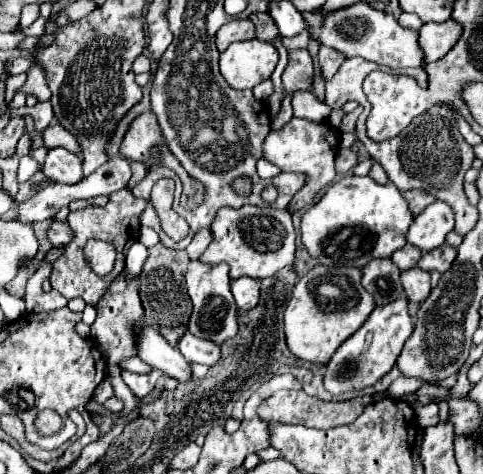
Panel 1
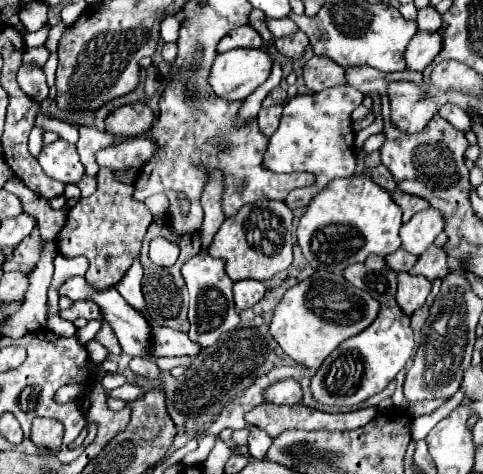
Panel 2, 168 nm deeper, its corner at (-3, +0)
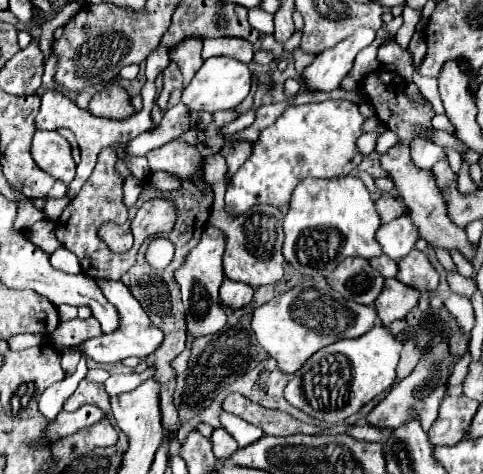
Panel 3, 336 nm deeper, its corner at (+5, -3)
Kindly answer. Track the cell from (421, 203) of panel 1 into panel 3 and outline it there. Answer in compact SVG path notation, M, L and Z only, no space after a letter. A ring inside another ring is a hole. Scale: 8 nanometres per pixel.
M382 193L378 199L376 199L376 209L380 213L380 219L382 223L390 223L392 219L404 215L404 205L398 197L392 197L390 193Z

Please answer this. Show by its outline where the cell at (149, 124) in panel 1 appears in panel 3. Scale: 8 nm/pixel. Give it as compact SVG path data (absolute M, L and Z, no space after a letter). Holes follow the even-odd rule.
M110 85L106 91L94 95L94 99L88 105L88 111L104 119L126 119L136 113L130 105L128 93L118 85Z

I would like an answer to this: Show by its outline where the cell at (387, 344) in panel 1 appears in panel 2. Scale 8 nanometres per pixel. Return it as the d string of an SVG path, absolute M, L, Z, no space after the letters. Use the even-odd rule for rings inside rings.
M382 308L378 318L358 336L344 340L318 368L310 380L312 398L328 406L356 406L366 398L382 392L390 380L406 366L414 348L414 332L410 318L398 308ZM330 374L330 390L326 388L326 376Z

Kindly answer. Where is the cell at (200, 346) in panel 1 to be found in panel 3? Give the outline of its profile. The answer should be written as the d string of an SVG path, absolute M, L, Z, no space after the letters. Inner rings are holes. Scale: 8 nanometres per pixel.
M98 281L98 283L100 283L100 289L106 293L106 299L120 311L120 331L84 341L82 351L86 353L86 357L94 359L98 363L114 363L114 361L122 361L126 357L150 359L162 345L164 333L156 325L152 325L146 311L140 307L140 303L134 299L130 289L122 281Z

